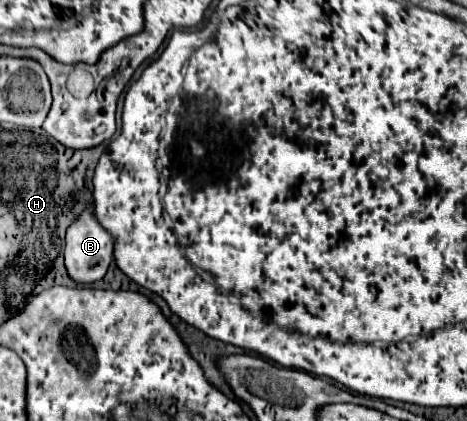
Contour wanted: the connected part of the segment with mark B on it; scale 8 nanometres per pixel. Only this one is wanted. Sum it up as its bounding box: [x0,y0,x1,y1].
[65,209,115,283]

